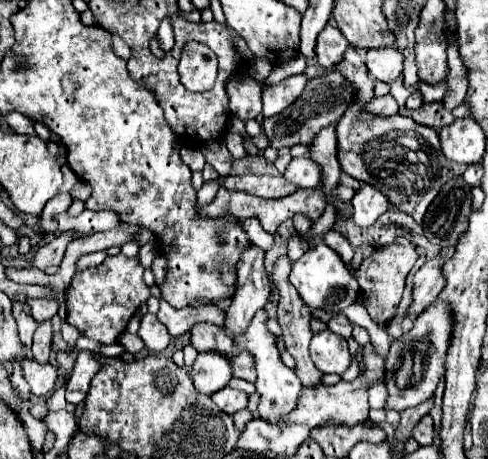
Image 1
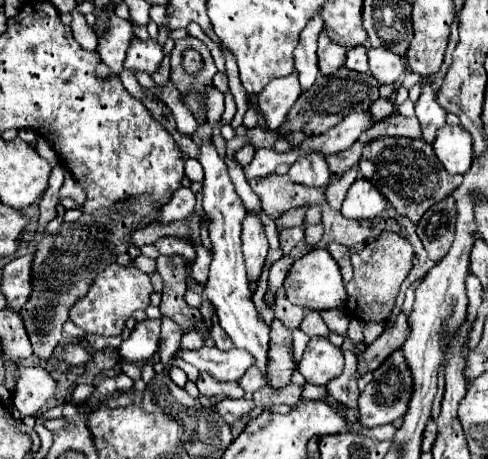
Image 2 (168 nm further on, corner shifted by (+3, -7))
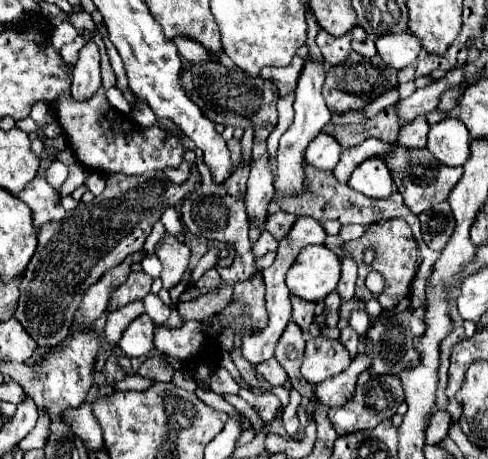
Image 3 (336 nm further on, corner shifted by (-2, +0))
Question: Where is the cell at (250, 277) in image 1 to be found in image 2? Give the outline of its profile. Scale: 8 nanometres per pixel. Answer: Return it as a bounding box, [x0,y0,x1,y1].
[242,210,268,282]

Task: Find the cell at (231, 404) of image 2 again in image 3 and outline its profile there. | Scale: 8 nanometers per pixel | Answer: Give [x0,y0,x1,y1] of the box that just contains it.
[239,389,281,421]

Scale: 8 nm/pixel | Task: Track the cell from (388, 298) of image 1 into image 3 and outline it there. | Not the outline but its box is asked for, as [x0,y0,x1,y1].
[341,219,419,309]

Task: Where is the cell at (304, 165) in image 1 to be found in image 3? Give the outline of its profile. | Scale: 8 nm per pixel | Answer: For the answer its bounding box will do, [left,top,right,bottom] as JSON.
[305,133,341,171]

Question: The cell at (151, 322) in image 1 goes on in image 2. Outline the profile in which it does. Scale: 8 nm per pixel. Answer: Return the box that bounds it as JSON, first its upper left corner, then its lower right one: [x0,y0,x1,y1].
[120,320,160,362]

